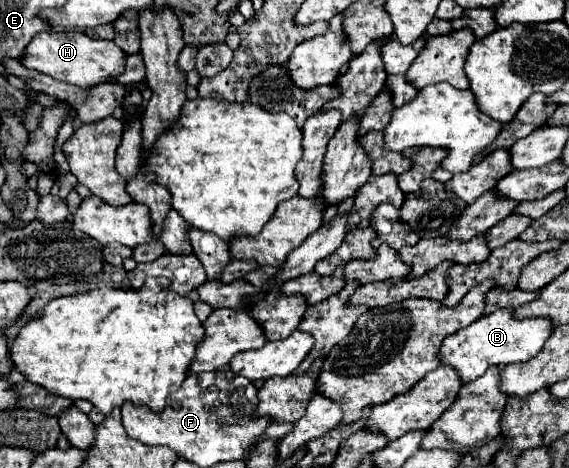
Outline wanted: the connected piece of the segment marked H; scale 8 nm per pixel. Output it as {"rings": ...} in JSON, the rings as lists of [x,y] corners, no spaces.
{"rings":[[[49,29],[37,33],[35,39],[31,39],[31,43],[25,47],[25,53],[19,57],[19,61],[27,69],[35,69],[53,79],[73,83],[79,87],[91,87],[101,81],[107,81],[109,77],[119,77],[125,71],[125,57],[127,55],[113,41],[91,39],[83,31]]]}

